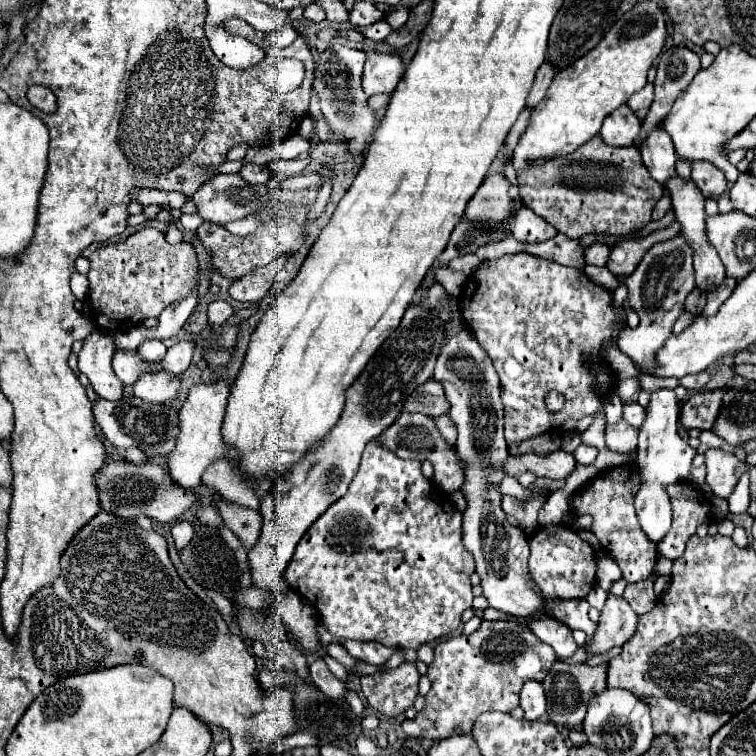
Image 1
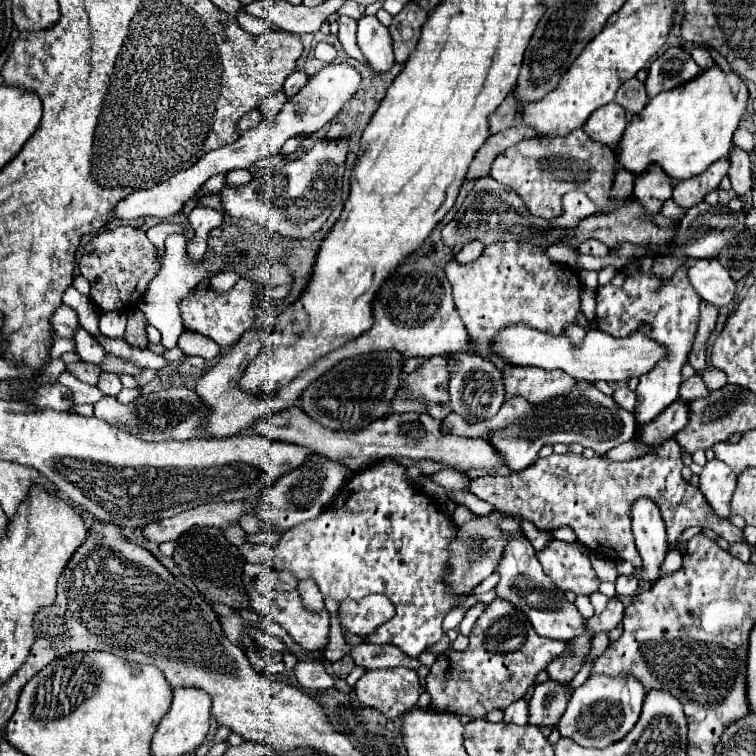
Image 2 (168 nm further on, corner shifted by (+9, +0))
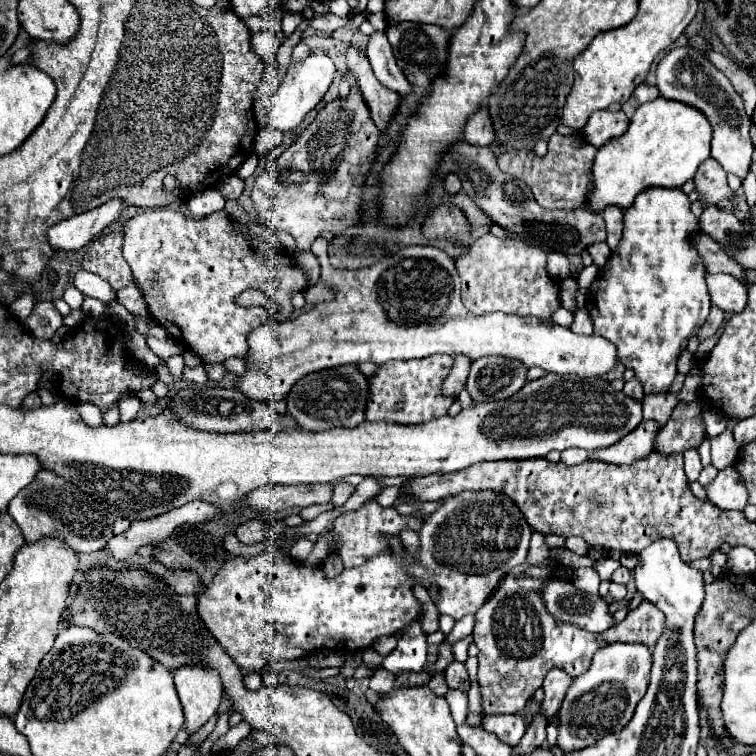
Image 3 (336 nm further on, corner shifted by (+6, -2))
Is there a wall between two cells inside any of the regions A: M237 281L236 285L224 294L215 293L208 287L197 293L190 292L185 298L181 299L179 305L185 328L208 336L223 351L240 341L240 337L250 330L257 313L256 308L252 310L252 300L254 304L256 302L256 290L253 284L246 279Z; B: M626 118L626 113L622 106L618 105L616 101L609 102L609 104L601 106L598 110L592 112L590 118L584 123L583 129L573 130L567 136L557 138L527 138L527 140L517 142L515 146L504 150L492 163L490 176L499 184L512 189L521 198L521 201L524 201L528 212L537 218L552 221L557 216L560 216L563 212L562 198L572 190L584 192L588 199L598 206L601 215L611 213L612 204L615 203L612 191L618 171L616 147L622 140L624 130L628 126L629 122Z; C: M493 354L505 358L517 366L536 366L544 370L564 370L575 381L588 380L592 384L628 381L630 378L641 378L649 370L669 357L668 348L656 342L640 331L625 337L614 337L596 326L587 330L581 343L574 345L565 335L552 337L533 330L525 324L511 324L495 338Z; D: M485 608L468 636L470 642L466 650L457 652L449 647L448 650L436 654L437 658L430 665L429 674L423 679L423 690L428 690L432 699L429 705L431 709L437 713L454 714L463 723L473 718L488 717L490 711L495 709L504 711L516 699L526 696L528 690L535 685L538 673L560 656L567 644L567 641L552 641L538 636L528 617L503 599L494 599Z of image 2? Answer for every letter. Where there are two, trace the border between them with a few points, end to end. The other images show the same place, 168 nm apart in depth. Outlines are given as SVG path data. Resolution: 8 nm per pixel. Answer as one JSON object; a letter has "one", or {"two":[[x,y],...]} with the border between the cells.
{"A":"one","B":{"two":[[583,129],[591,139],[615,148]]},"C":"one","D":"one"}

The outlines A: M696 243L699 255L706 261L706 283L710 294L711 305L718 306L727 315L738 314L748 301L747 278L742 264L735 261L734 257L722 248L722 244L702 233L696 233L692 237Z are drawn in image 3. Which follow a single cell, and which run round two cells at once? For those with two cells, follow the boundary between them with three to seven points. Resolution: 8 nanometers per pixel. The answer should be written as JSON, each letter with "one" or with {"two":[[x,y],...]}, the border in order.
{"A":{"two":[[706,273],[724,272],[733,275],[745,283]]}}

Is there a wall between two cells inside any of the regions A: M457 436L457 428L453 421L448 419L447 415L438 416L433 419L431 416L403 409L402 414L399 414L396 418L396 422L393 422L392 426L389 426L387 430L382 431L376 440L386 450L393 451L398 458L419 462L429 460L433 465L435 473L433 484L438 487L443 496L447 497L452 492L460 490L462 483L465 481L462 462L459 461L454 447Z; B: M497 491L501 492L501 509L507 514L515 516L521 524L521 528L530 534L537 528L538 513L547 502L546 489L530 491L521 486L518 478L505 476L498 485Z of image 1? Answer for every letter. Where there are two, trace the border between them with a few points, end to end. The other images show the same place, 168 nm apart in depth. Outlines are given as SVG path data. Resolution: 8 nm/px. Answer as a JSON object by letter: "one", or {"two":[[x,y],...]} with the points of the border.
{"A":{"two":[[434,419],[438,432],[453,446]]},"B":{"two":[[502,495],[510,494],[520,498],[545,495]]}}

